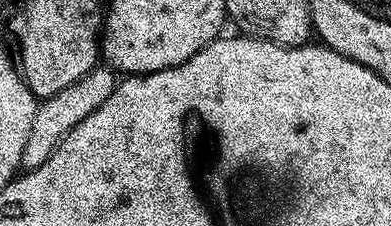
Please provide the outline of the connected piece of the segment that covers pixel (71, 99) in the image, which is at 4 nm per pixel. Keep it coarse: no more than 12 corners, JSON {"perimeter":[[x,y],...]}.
{"perimeter":[[96,66],[42,101],[22,167],[41,166],[73,126],[89,118],[117,76]]}

